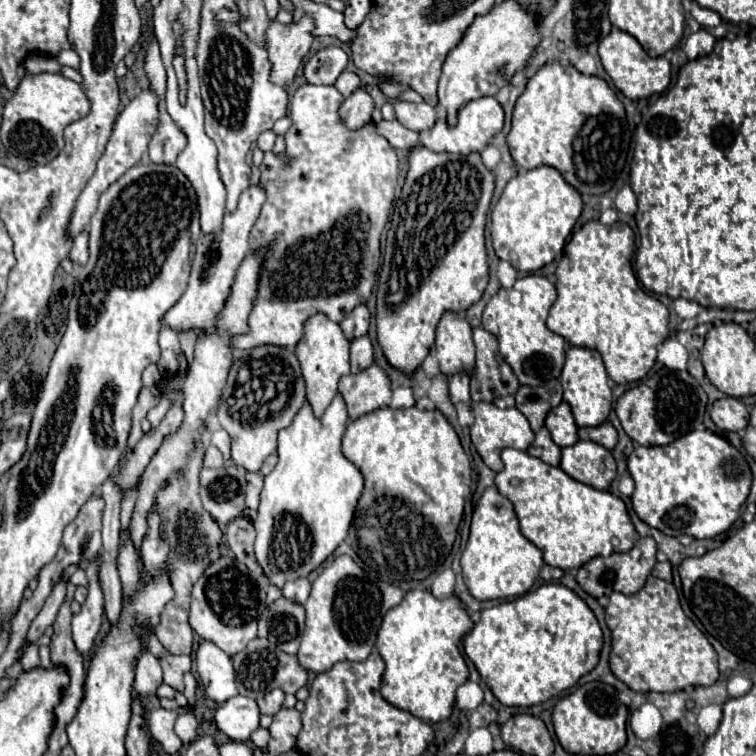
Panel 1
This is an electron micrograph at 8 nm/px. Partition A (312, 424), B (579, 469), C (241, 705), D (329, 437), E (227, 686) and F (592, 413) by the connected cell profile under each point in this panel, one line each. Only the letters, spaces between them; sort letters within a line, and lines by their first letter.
A D
B
C
E
F

